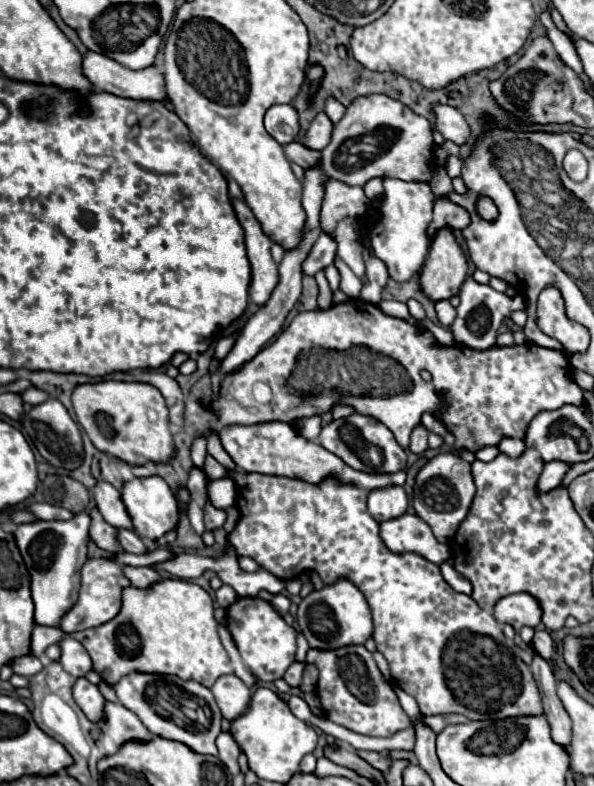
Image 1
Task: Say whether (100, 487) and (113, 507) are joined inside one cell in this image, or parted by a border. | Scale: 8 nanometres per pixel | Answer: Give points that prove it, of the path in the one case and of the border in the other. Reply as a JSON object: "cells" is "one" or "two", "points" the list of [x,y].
{"cells":"one","points":[[108,495]]}

